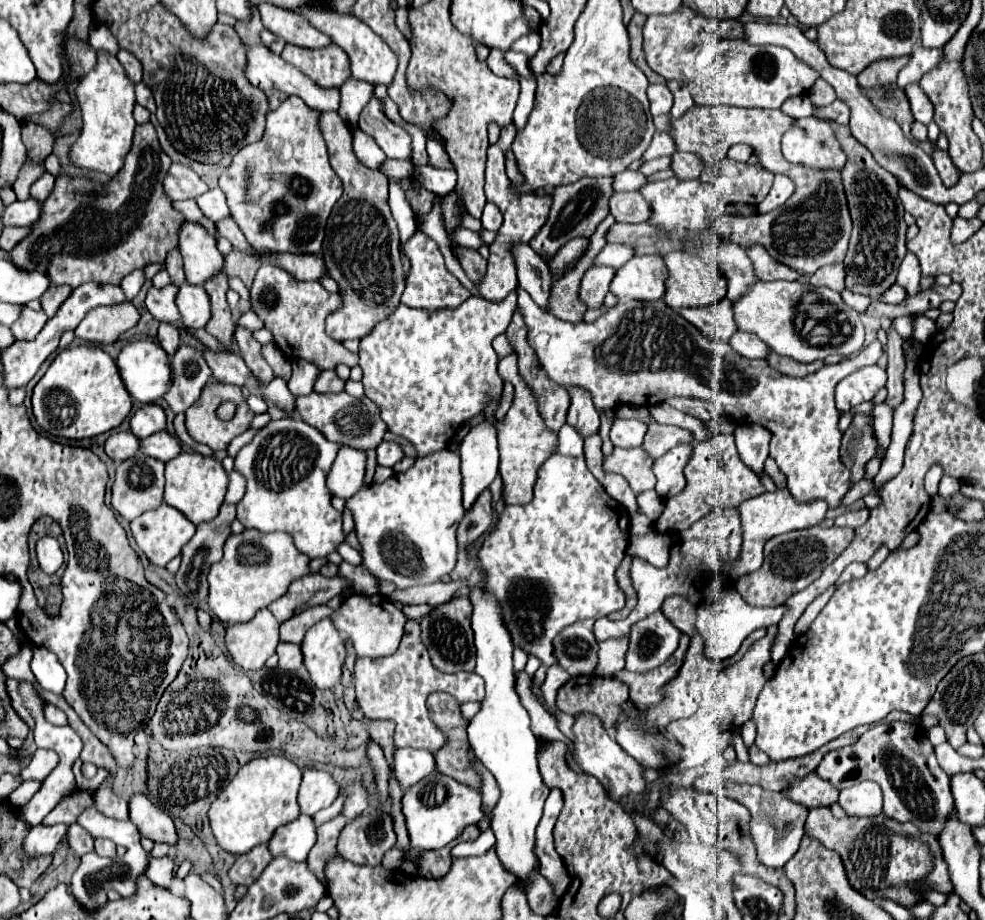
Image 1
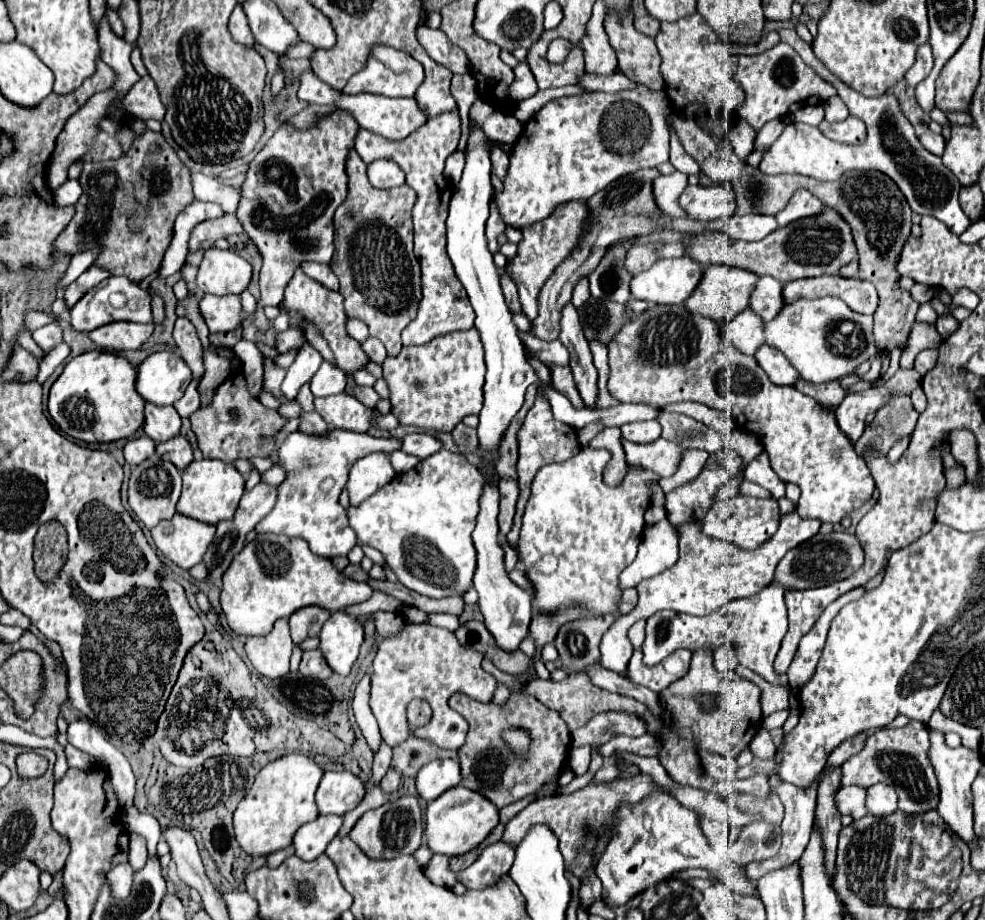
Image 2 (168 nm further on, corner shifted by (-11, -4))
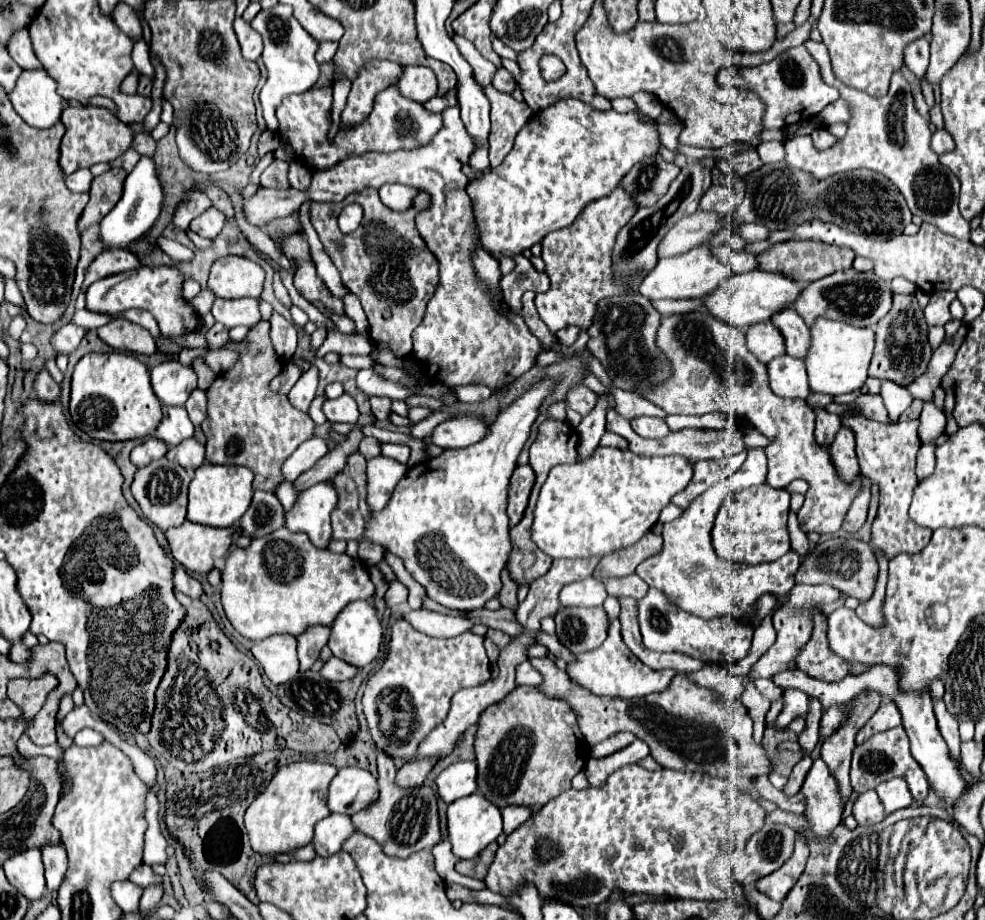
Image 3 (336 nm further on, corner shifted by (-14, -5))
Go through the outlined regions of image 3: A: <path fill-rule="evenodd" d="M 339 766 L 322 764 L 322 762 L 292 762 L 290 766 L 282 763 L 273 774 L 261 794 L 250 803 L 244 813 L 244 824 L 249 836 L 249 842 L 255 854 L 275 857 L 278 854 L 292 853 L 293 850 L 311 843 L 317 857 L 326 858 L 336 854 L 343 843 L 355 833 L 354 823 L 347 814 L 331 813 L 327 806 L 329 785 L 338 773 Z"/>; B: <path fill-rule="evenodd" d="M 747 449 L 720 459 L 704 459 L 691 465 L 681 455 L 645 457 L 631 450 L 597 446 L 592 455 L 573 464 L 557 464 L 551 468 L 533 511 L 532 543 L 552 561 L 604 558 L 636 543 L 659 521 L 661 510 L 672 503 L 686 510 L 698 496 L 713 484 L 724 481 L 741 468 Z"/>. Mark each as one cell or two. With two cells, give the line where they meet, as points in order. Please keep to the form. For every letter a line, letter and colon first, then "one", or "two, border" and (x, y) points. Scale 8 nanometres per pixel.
A: two, border (330, 812), (314, 825), (311, 842)
B: two, border (693, 465), (690, 480), (670, 500), (671, 502)

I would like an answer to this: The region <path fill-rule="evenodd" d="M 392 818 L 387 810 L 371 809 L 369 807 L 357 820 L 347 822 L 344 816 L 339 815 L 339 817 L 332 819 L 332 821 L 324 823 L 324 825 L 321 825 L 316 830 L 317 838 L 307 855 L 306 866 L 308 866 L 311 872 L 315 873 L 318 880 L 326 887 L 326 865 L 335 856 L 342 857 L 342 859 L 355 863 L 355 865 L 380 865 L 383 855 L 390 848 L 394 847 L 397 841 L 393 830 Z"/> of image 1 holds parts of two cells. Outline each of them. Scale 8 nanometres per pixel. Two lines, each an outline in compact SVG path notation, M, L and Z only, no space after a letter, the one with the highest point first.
M371 809L350 822L340 832L337 856L355 865L380 865L383 855L396 843L391 815L384 809Z
M339 815L339 817L332 819L332 821L328 821L328 823L318 827L316 830L316 841L305 861L308 869L315 873L318 880L325 887L327 886L326 865L328 865L329 860L337 856L338 836L340 836L340 832L345 827L346 822L347 819Z

